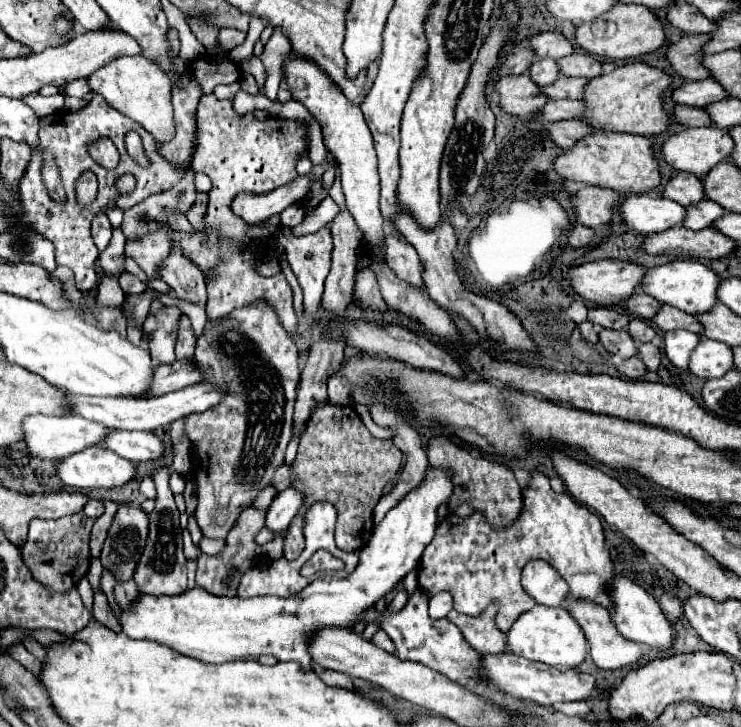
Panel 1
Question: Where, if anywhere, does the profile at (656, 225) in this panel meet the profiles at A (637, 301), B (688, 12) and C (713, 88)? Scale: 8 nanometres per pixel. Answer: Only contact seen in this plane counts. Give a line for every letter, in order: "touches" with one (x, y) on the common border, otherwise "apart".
A: apart
B: apart
C: apart

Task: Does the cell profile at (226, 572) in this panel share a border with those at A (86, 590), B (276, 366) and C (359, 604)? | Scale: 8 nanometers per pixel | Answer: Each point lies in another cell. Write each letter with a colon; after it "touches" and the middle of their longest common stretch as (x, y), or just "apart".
A: apart
B: touches (238, 516)
C: touches (213, 593)

